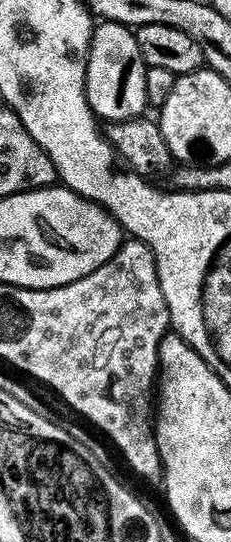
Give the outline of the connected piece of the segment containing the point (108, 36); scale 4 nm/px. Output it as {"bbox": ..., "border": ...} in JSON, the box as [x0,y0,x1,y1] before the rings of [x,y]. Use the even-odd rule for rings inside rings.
{"bbox":[86,20,147,122],"border":[[[99,20],[90,34],[90,58],[86,60],[86,102],[103,122],[130,121],[147,112],[146,70],[135,30],[115,21]]]}

